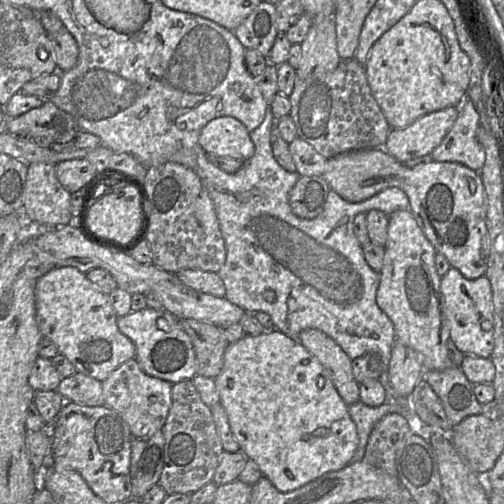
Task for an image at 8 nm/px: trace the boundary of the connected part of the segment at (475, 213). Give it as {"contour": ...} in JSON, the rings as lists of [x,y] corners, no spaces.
{"contour":[[[372,148],[348,151],[327,160],[322,177],[331,190],[352,203],[365,201],[389,187],[400,188],[408,196],[410,211],[436,252],[444,255],[451,267],[458,269],[467,279],[476,279],[485,275],[488,268],[490,245],[486,226],[484,185],[478,172],[461,163],[434,160],[408,168],[383,148]]]}

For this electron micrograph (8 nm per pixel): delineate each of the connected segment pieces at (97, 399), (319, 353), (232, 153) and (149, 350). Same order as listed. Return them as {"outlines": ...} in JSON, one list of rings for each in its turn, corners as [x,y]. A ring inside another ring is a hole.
{"outlines":[[[[76,372],[61,379],[57,392],[65,402],[91,407],[101,406],[104,404],[101,382]]],[[[308,328],[299,333],[297,340],[329,372],[339,395],[348,406],[360,400],[359,383],[353,376],[351,359],[331,337],[321,330]]],[[[231,116],[208,122],[201,130],[199,143],[206,154],[247,161],[255,152],[250,132],[243,123]]],[[[145,307],[142,310],[118,317],[117,327],[134,344],[134,358],[140,369],[147,375],[175,384],[183,380],[192,380],[197,374],[192,342],[189,336],[178,326],[178,319],[169,312]],[[159,317],[166,319],[170,331],[164,332],[157,327]]]]}

